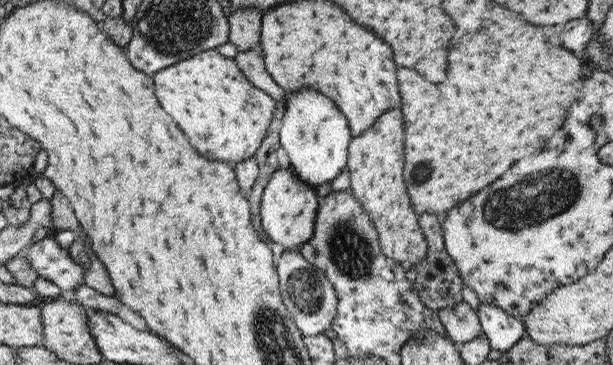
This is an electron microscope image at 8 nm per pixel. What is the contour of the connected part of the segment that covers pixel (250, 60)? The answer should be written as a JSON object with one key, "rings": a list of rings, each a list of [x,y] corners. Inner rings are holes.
{"rings":[[[257,49],[255,50],[244,50],[244,52],[237,52],[233,58],[238,66],[238,70],[246,76],[246,80],[266,92],[267,96],[275,103],[277,110],[282,110],[282,105],[285,104],[286,94],[282,88],[276,86],[276,82],[270,78],[270,74],[266,72],[264,68],[264,60],[262,60],[262,54]]]}

